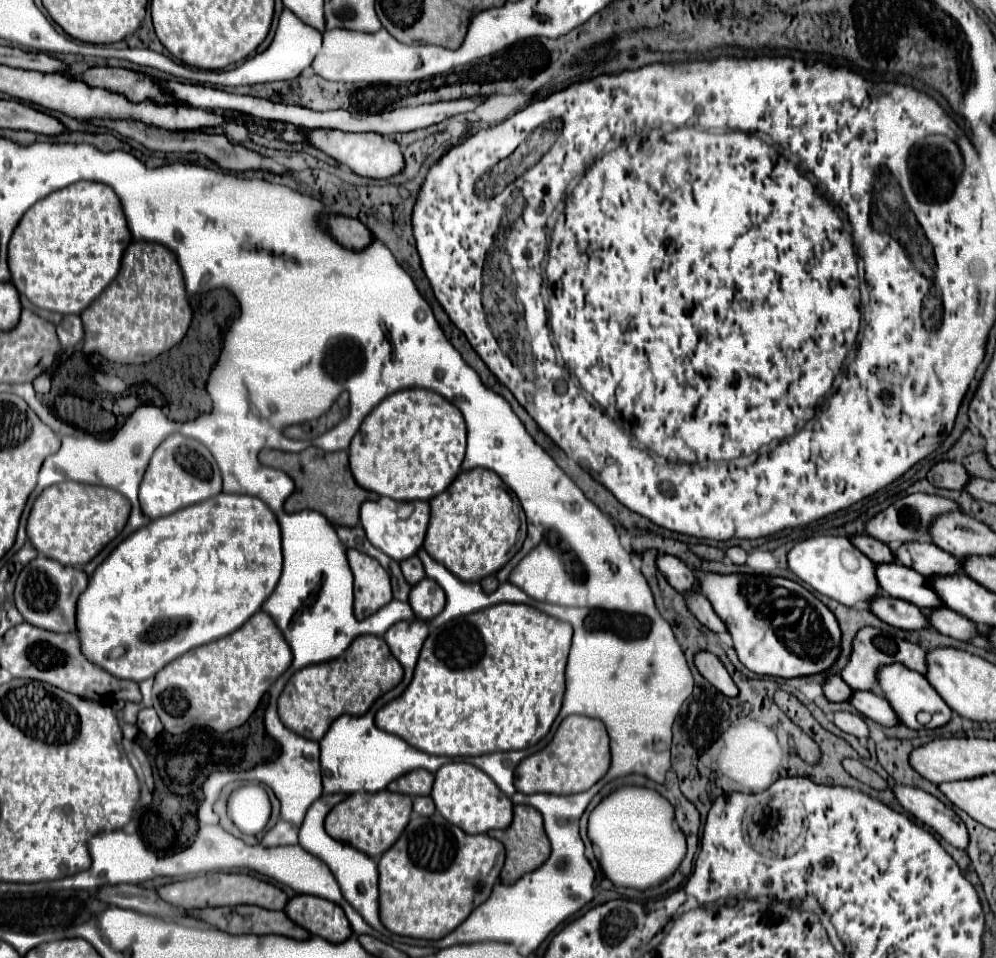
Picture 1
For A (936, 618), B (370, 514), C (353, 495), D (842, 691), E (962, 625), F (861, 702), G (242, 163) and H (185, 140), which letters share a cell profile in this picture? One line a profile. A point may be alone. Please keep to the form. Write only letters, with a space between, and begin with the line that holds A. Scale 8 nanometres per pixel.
A E
B
C
D
F
G H

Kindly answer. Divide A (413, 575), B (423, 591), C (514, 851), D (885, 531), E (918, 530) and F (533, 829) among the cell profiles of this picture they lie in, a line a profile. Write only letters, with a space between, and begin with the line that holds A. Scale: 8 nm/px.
A
B
C F
D E

